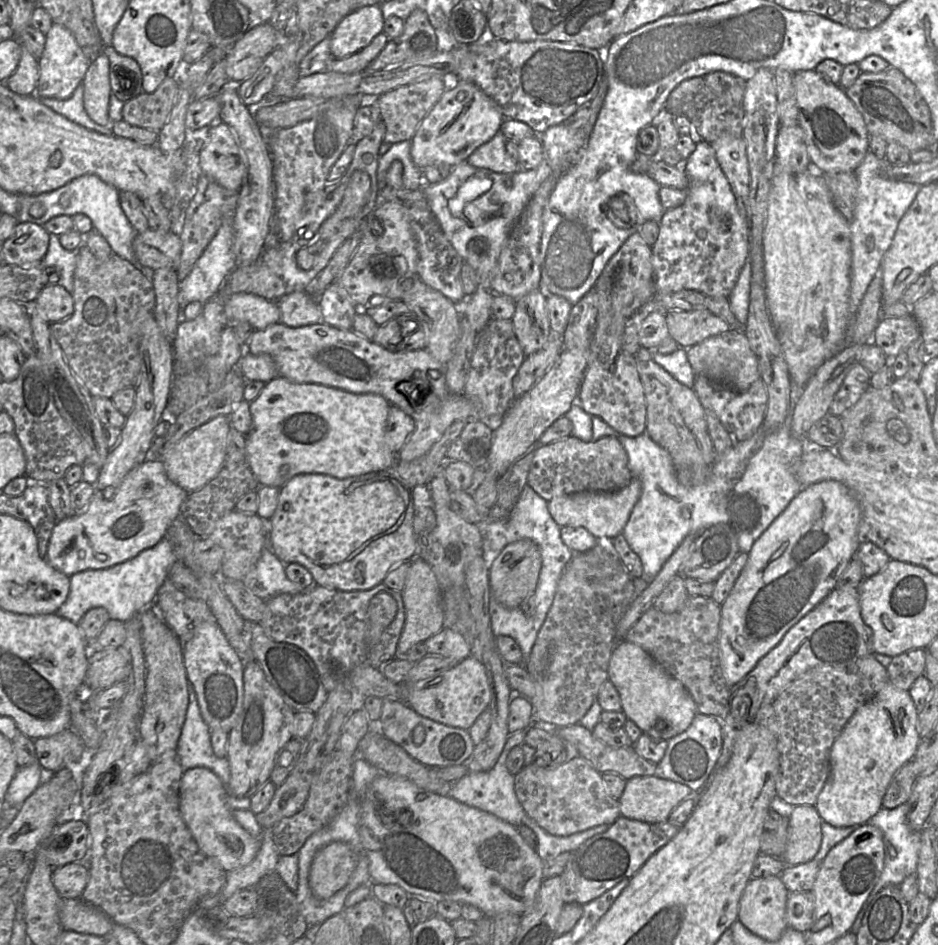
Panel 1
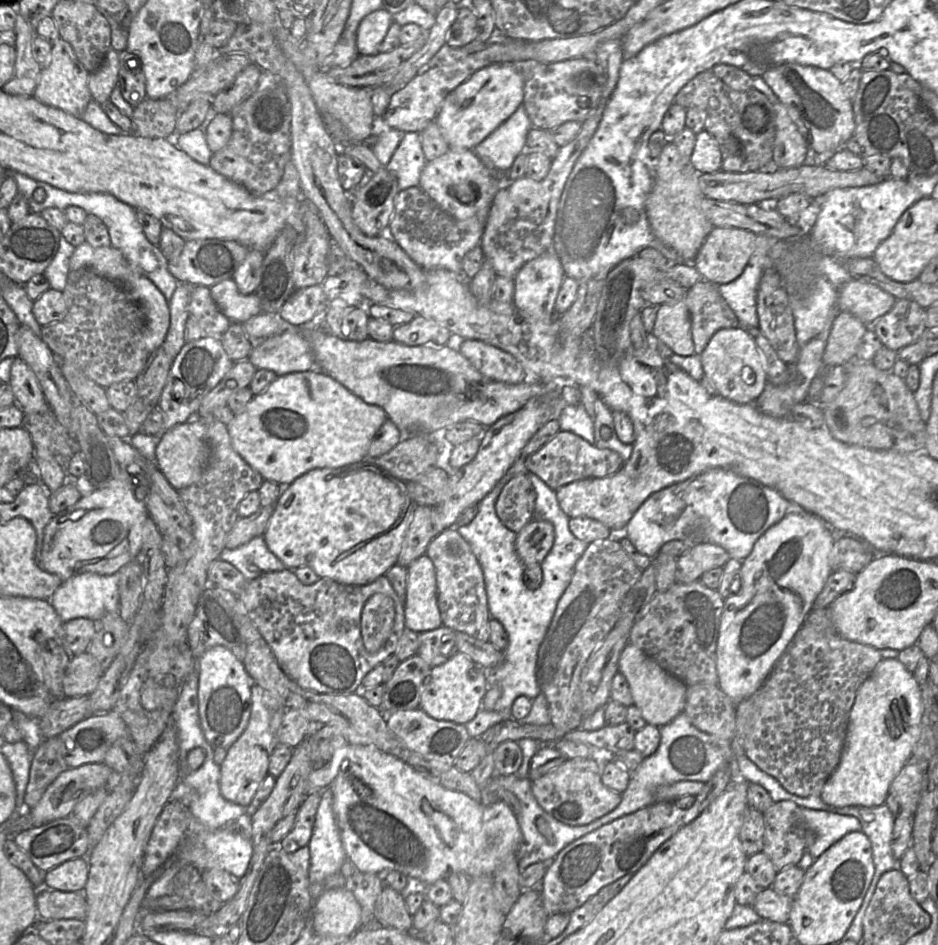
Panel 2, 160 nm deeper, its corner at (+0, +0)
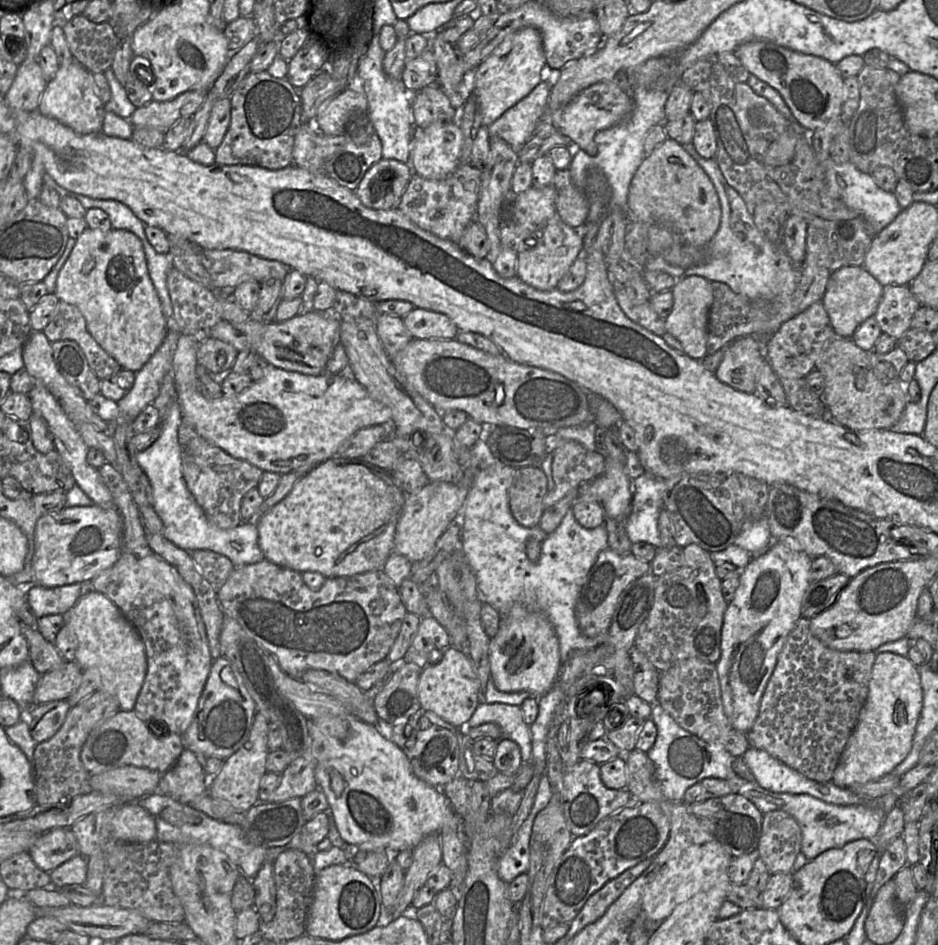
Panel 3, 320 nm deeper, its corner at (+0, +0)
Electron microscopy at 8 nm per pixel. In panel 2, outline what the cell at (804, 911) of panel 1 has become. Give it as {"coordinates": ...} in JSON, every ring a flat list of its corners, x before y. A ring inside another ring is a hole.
{"coordinates":[[767,887,757,894,753,908,763,919,788,923,793,898,779,894,773,888]]}

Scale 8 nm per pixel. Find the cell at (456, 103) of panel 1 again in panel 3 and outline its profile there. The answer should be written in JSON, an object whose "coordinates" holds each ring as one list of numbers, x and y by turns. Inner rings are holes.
{"coordinates":[[524,27,510,33,475,69,474,95,482,123,489,127,505,111,526,97,544,80,546,57,540,32]]}

